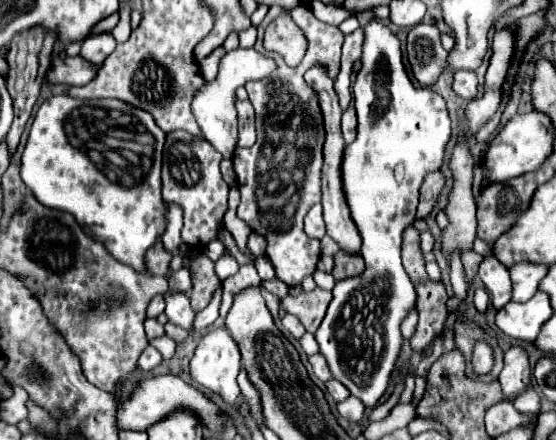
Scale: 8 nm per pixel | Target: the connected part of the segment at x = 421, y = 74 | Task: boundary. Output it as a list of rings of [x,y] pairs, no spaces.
[[[418,24],[408,32],[408,62],[412,74],[420,86],[436,84],[446,66],[448,52],[440,44],[440,32],[436,26]]]

